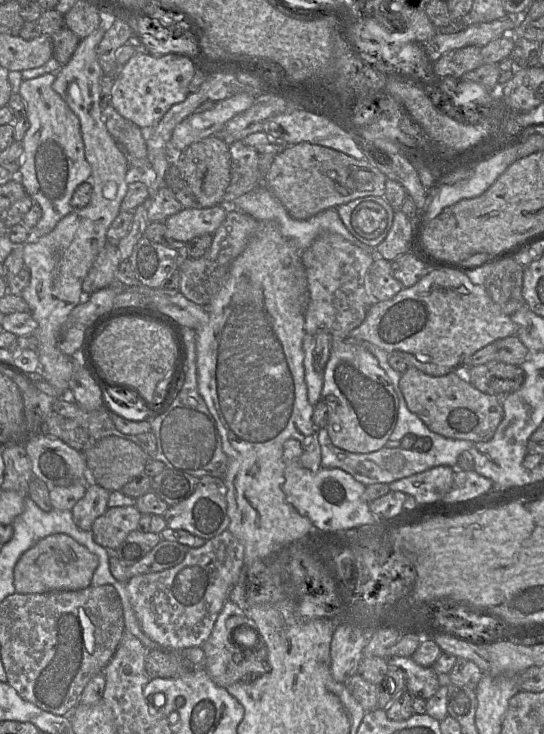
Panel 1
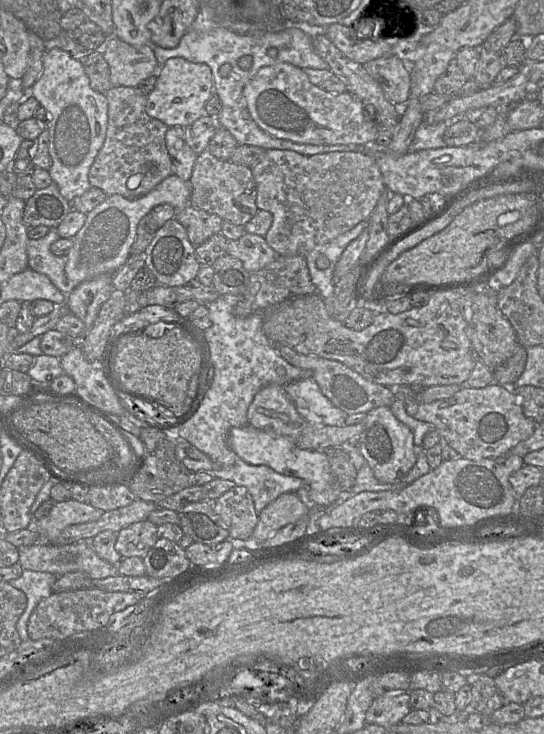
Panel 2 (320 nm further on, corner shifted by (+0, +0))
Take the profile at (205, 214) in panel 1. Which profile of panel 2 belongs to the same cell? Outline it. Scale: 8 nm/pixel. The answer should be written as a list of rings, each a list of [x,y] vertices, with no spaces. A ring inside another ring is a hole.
[[[247,232],[237,240],[228,240],[227,245],[227,254],[239,259],[249,274],[261,270],[278,256],[264,237]]]

